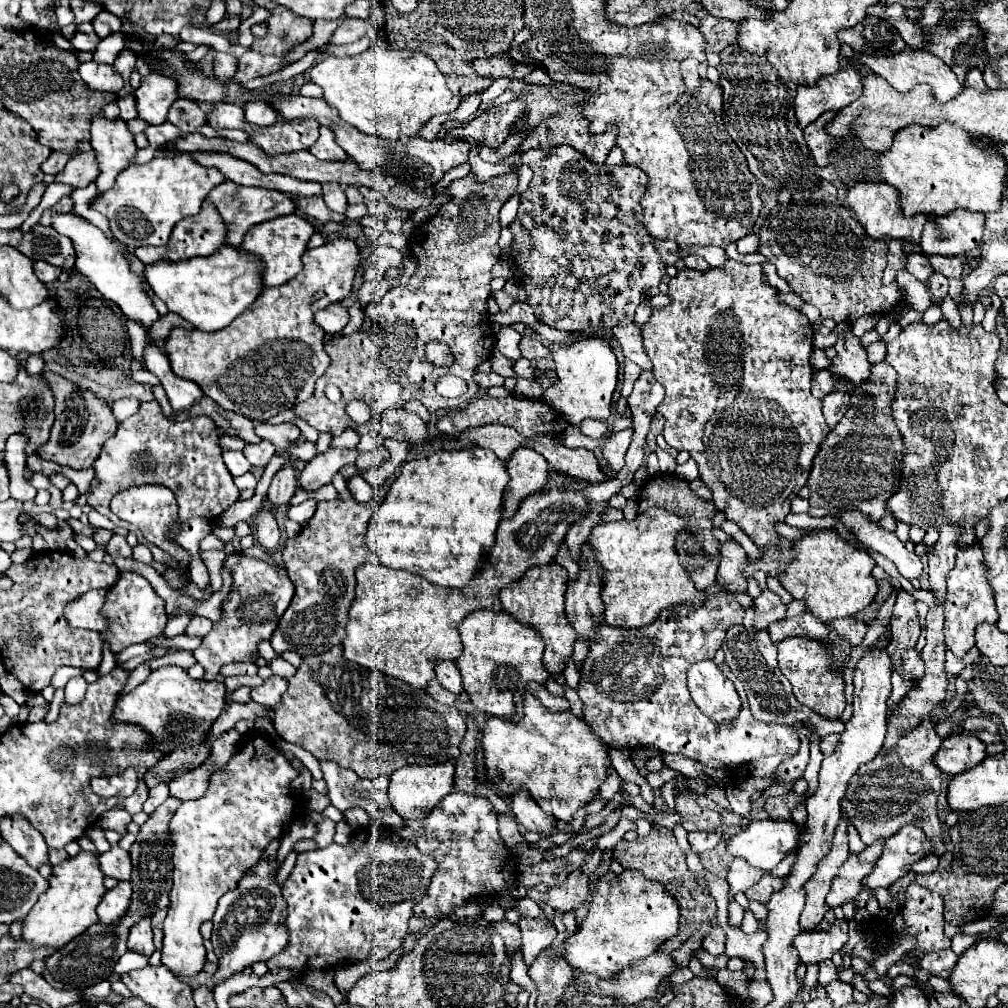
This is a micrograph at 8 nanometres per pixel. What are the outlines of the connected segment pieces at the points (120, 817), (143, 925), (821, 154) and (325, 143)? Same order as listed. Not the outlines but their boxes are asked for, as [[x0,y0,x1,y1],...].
[[99,810,131,834],[127,918,155,956],[803,112,835,166],[309,126,347,160]]

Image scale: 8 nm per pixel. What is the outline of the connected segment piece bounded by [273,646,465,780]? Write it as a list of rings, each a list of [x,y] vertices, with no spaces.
[[[333,646],[333,650],[325,654],[303,658],[295,676],[289,678],[289,686],[283,694],[283,700],[273,710],[273,724],[277,734],[283,740],[303,746],[317,760],[331,760],[341,768],[349,768],[357,776],[371,778],[371,780],[381,774],[391,776],[395,770],[407,764],[439,764],[447,760],[457,760],[459,744],[465,736],[465,718],[455,706],[439,704],[425,690],[409,690],[407,696],[395,698],[395,700],[403,700],[403,704],[391,702],[391,706],[385,708],[381,706],[381,686],[399,688],[407,684],[395,678],[387,678],[381,672],[361,668],[353,662],[345,662],[341,650],[343,650],[341,646]]]

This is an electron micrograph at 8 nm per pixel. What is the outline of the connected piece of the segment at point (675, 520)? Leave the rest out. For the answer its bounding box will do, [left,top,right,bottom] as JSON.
[589,508,707,628]

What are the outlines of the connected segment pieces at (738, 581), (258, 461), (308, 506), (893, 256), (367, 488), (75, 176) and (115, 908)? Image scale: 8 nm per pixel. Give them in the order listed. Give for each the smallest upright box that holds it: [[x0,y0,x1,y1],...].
[[717,542,747,592],[243,442,275,468],[287,498,317,524],[883,242,909,284],[347,474,375,502],[55,152,97,190],[97,882,133,924]]

